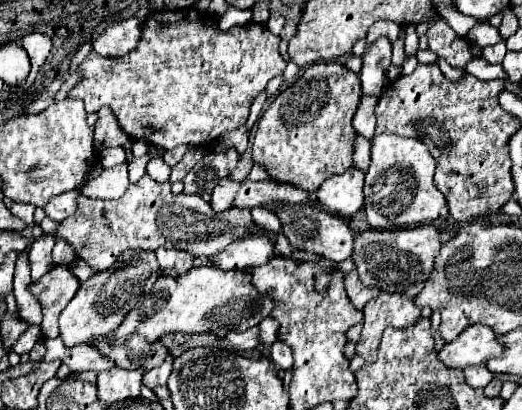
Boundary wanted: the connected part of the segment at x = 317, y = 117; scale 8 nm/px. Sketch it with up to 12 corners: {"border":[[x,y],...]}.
{"border":[[312,64],[258,120],[254,162],[316,192],[352,166],[358,74]]}

